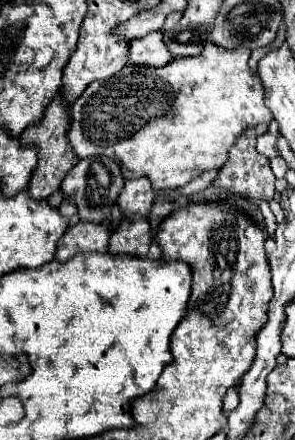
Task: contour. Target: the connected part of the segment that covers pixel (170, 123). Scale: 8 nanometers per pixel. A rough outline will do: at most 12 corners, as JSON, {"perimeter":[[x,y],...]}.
{"perimeter":[[161,32],[71,106],[79,158],[181,188],[270,122],[249,50]]}

